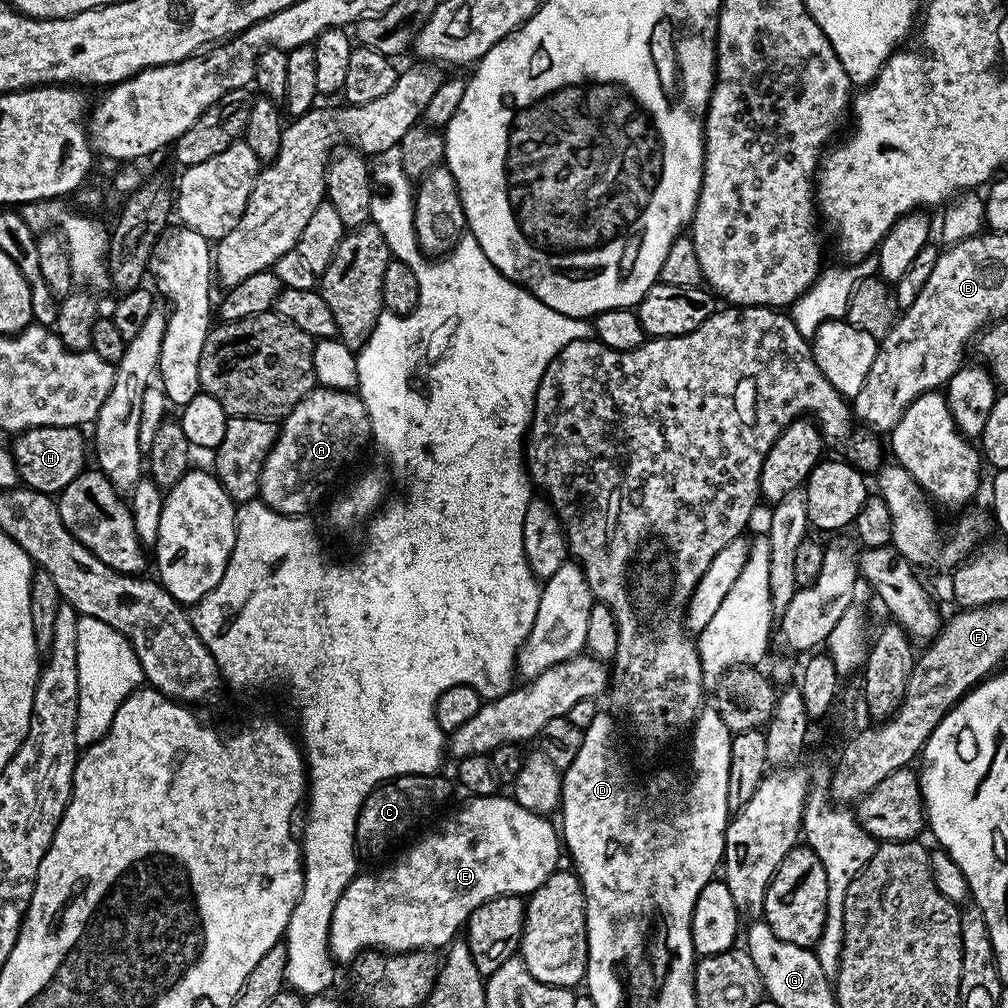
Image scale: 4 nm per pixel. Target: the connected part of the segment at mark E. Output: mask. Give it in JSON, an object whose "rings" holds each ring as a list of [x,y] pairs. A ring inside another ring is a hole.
{"rings":[[[511,795],[472,796],[469,801],[469,804],[462,805],[449,820],[442,821],[433,832],[426,833],[393,868],[384,868],[377,876],[356,876],[348,885],[343,885],[340,888],[340,897],[334,906],[334,914],[328,927],[328,951],[332,953],[333,961],[348,960],[347,962],[352,962],[357,956],[376,949],[383,950],[388,954],[399,954],[413,950],[433,950],[432,948],[440,947],[443,949],[457,939],[459,932],[456,931],[459,928],[461,931],[467,925],[468,915],[478,906],[482,906],[482,902],[495,896],[527,897],[534,890],[538,890],[538,886],[542,886],[542,882],[546,882],[546,878],[550,878],[552,872],[557,871],[559,864],[556,863],[560,860],[560,852],[562,856],[562,840],[558,835],[557,825],[555,828],[548,816],[539,816],[537,812],[526,810]]]}

